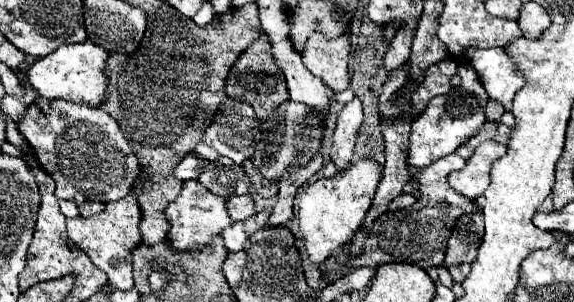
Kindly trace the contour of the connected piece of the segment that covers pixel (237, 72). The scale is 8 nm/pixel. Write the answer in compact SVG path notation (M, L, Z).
M259 35L259 39L251 43L235 61L227 77L227 95L249 103L255 109L257 119L265 119L271 113L271 109L289 99L283 73L279 71L279 67L275 67L275 61L271 59L271 47L267 43L267 35Z

